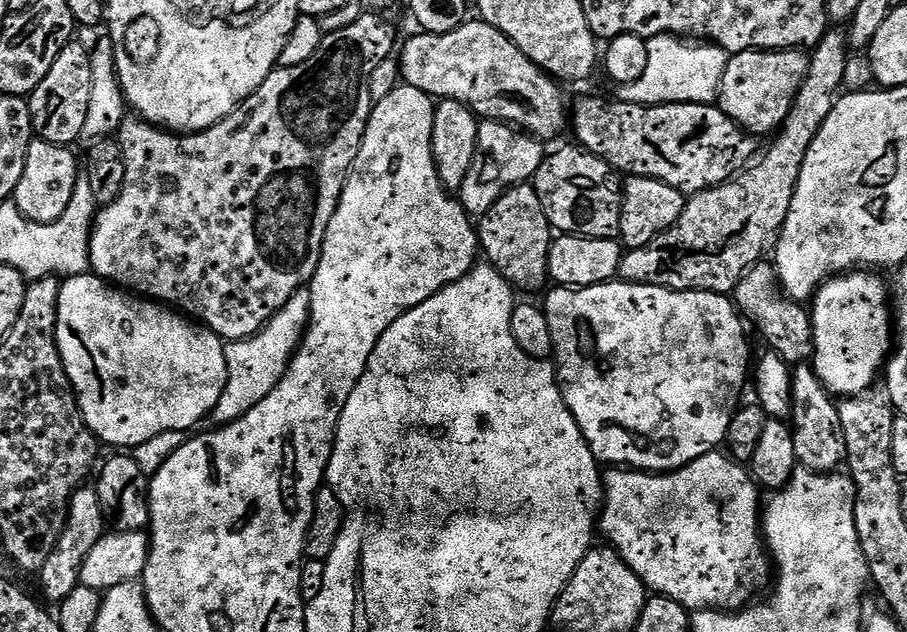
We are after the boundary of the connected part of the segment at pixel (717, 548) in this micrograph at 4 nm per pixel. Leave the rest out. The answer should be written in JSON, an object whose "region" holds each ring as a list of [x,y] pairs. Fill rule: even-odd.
{"region":[[[717,450],[675,472],[638,472],[613,467],[602,476],[604,503],[598,528],[609,545],[638,574],[645,589],[674,598],[683,608],[696,612],[735,612],[757,599],[774,576],[770,557],[762,543],[762,495],[749,469]]]}

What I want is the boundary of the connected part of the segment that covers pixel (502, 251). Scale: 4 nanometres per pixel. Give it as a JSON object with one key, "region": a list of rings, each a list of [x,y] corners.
{"region":[[[531,183],[519,184],[503,192],[498,202],[478,220],[479,251],[488,255],[485,256],[487,263],[496,268],[517,293],[545,291],[544,283],[547,285],[550,280],[548,259],[553,239],[554,229]]]}

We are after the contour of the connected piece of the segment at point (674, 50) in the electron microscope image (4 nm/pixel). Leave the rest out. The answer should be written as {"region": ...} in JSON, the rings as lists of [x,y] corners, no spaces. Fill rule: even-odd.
{"region":[[[671,34],[648,40],[648,65],[638,85],[642,104],[711,104],[717,99],[729,53],[711,42],[685,42]]]}

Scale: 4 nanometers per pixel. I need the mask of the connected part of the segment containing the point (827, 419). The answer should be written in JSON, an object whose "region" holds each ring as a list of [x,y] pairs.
{"region":[[[811,363],[792,368],[792,415],[790,427],[794,434],[794,454],[800,468],[811,472],[832,474],[848,459],[846,442],[842,434],[839,403],[824,387]]]}

